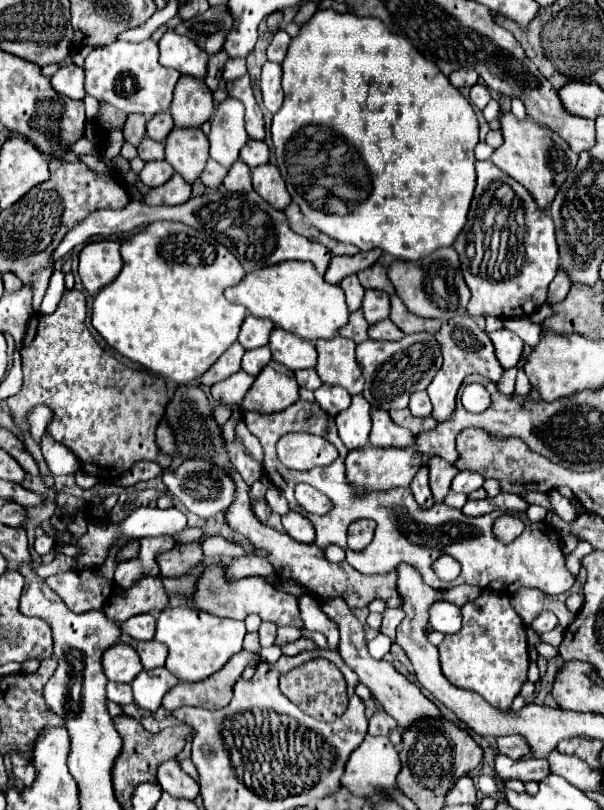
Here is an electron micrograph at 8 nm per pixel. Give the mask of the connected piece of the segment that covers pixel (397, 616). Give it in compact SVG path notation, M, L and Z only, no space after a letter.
M388 608L388 610L384 612L380 632L386 634L386 636L394 642L394 640L396 640L396 628L400 626L402 620L404 620L404 610L402 610L402 608Z

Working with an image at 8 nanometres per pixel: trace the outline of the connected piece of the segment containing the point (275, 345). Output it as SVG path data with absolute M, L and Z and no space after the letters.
M274 328L270 334L270 350L272 358L290 370L314 368L316 366L316 348L308 340L300 340L282 328Z

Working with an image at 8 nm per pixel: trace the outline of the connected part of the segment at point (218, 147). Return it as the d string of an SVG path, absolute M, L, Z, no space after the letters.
M226 98L218 104L210 126L210 158L230 168L238 160L240 148L248 142L244 130L244 104L236 98Z

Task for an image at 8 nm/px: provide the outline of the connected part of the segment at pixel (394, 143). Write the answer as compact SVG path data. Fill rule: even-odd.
M332 8L318 10L306 24L300 26L296 38L292 38L286 58L282 62L282 90L284 90L284 106L274 114L272 120L272 142L276 148L278 168L286 182L286 188L292 200L300 206L304 220L328 234L330 238L354 244L360 250L380 248L392 254L398 260L416 262L436 248L452 246L456 236L466 224L466 214L470 208L470 200L474 194L476 172L474 172L474 148L478 144L478 118L470 106L470 102L448 82L448 78L426 60L406 38L388 32L380 18L356 16L356 14L340 14Z

